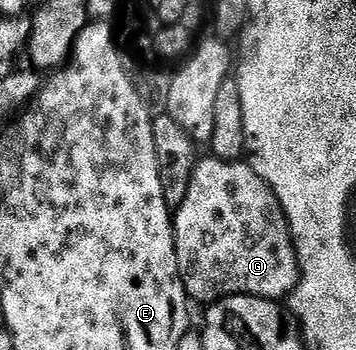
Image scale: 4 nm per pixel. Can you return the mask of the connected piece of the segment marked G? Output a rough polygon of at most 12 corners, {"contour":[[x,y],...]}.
{"contour":[[198,159],[175,209],[201,306],[284,301],[289,223],[248,162]]}

